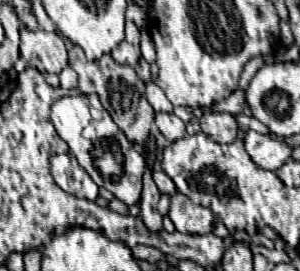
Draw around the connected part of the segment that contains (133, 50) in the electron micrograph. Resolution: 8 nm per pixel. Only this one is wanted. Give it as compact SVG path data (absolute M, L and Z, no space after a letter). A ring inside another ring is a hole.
M133 21L125 23L125 39L111 51L111 57L121 63L121 65L129 65L135 67L137 61L141 59L141 51L139 51L139 29Z

